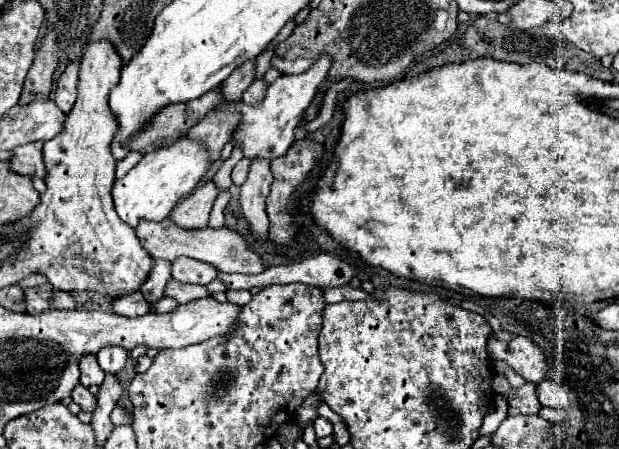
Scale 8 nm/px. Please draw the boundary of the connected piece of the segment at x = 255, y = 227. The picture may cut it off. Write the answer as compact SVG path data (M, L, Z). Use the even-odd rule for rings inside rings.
M254 159L246 183L240 187L240 205L248 221L252 237L260 243L268 239L268 217L266 217L266 197L270 193L272 173L268 159Z

